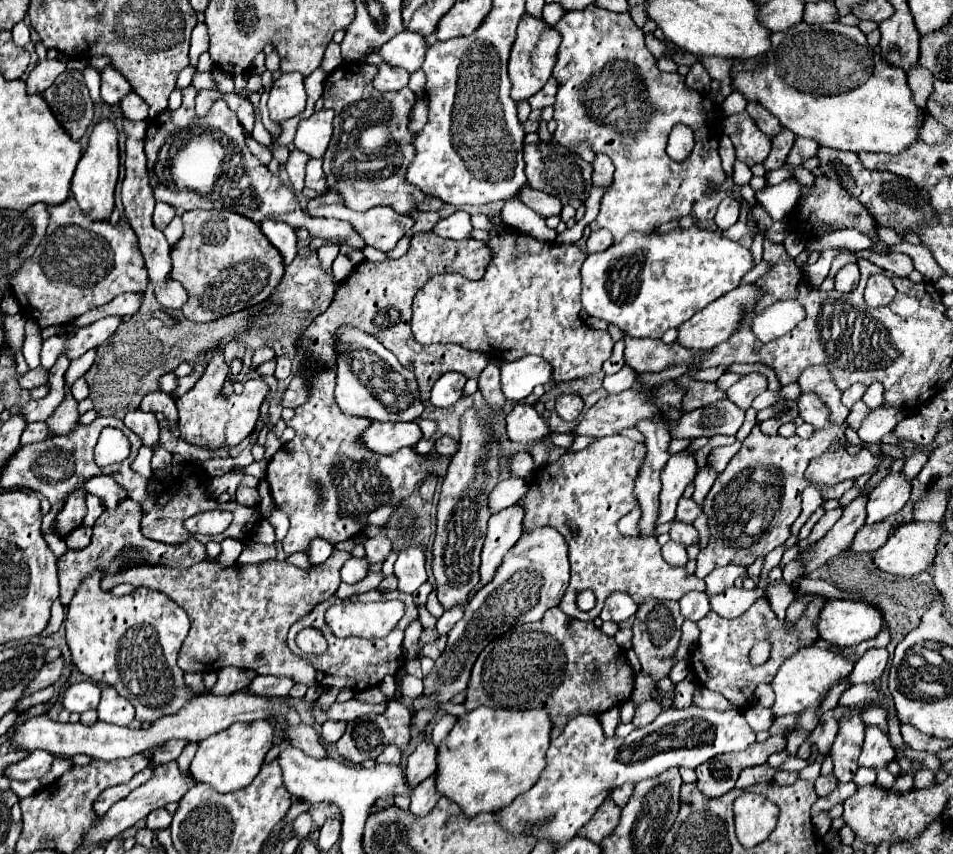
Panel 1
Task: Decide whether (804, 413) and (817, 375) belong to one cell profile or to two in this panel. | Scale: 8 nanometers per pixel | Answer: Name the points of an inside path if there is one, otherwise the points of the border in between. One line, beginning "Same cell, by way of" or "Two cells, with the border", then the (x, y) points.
Two cells, with the border (803, 392), (814, 391), (823, 400), (823, 403), (827, 405), (830, 411), (830, 424)

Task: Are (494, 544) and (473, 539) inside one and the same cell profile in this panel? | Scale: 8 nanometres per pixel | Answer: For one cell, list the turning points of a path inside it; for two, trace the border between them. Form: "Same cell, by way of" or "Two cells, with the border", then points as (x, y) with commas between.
Two cells, with the border (475, 590), (475, 587), (479, 584), (480, 581), (480, 556), (484, 547), (486, 532), (488, 529), (488, 520), (489, 517), (491, 517), (491, 515)

